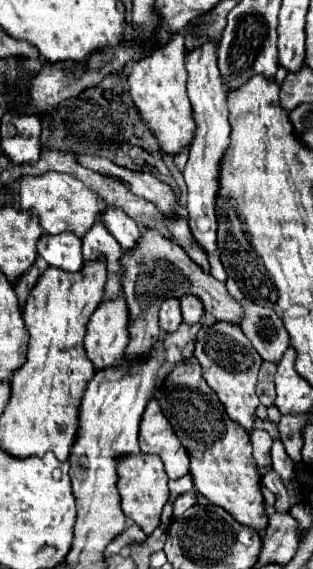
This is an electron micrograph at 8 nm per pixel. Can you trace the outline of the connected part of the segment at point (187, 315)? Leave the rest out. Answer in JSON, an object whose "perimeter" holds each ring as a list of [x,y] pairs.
{"perimeter":[[[182,296],[180,298],[180,308],[182,308],[182,318],[186,324],[198,324],[204,316],[202,302],[194,296]]]}

